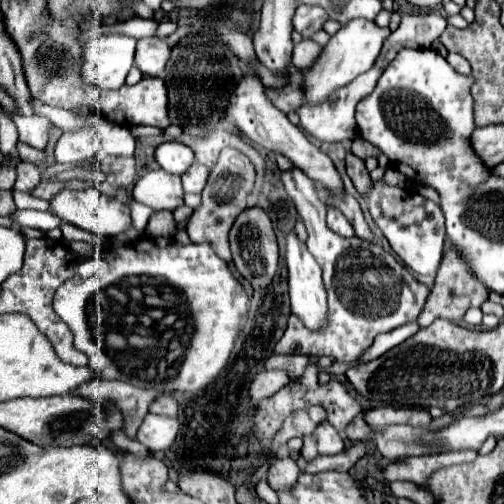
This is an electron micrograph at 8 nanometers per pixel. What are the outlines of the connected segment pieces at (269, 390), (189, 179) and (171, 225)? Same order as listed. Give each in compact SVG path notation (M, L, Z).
M283 370L259 372L249 386L249 400L251 400L251 404L255 404L257 400L263 400L263 398L275 394L279 388L283 388L287 384L289 384L289 376Z
M195 162L195 164L181 176L181 180L183 180L183 190L185 190L185 192L195 192L195 194L199 194L199 192L203 190L203 186L207 184L207 176L209 176L209 168L203 166L203 164L199 164L199 162Z
M169 210L153 212L153 216L147 222L147 236L149 238L161 238L161 236L173 238L175 232L177 232L177 224L175 224L173 214Z

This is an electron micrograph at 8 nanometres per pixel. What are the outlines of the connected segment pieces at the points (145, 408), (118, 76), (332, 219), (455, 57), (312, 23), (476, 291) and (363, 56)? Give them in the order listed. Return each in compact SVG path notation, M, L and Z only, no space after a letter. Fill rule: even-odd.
M99 376L77 386L73 394L87 398L93 404L103 404L105 400L113 402L123 414L123 428L121 430L131 440L137 438L137 428L141 426L145 414L149 412L149 404L157 398L155 390L143 390L143 388L135 388L127 382L105 380Z
M121 34L91 38L83 46L81 80L105 90L121 88L133 66L135 44L135 38Z
M333 206L329 208L329 212L327 212L327 226L335 234L339 234L339 236L345 236L345 238L351 238L353 236L353 228L351 228L349 220L341 214L339 208L333 208Z
M449 54L447 56L447 62L459 72L459 74L471 74L471 66L469 66L469 62L463 58L463 56L459 56L459 54Z
M299 6L293 16L293 28L303 36L303 40L311 38L311 34L323 30L323 24L329 20L323 8L313 6Z
M449 244L447 250L445 250L445 254L443 254L443 260L439 264L439 270L437 270L437 276L435 276L435 284L431 288L431 294L427 298L427 304L425 304L423 312L417 318L417 324L419 324L419 328L427 328L437 318L459 322L463 318L463 314L471 306L481 306L489 298L489 292L491 290L487 286L483 286L483 282L479 282L471 274L471 270L469 270L467 262L463 260L463 256L459 254L459 250Z
M355 18L351 22L347 22L335 36L331 36L331 40L323 46L323 52L319 56L319 60L315 62L313 68L305 70L305 92L307 92L307 104L315 104L325 100L335 88L339 88L341 84L349 84L351 80L355 80L355 76L367 72L379 52L383 42L387 40L387 36L391 34L389 28L379 28L375 22L371 20L363 20L363 18Z

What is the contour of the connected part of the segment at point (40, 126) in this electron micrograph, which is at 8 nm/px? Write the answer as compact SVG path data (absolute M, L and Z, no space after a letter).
M11 116L19 130L19 140L37 148L45 150L49 142L49 120L43 116Z

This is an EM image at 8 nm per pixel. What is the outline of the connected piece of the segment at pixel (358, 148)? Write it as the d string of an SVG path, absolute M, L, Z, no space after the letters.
M355 138L355 140L353 140L351 152L359 158L363 158L363 160L365 160L367 156L379 156L379 154L381 154L377 146L365 142L363 138Z

